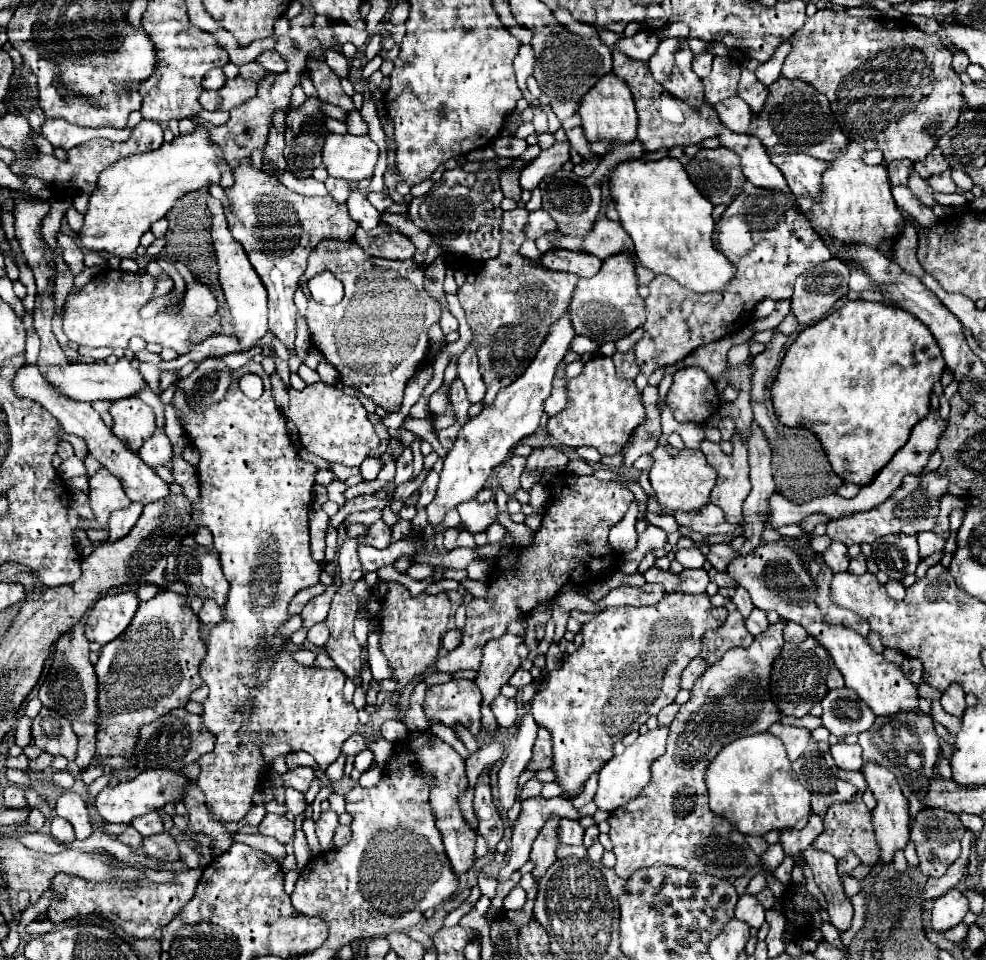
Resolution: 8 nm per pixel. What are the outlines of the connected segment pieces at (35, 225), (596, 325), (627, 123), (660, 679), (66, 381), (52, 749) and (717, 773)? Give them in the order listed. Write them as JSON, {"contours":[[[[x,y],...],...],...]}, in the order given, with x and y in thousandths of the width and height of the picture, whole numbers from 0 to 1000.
{"contours":[[[[18,208],[16,213],[16,248],[24,263],[28,277],[34,283],[39,302],[47,302],[51,296],[49,277],[45,273],[45,250],[41,246],[41,231],[51,221],[51,210],[45,208]]],[[[629,263],[611,273],[611,279],[600,290],[588,290],[578,315],[578,331],[582,346],[606,358],[625,356],[655,335],[653,310],[647,306],[645,275],[639,263]]],[[[615,77],[611,79],[590,102],[588,108],[588,121],[590,121],[590,133],[596,144],[596,148],[606,148],[609,144],[619,144],[627,146],[629,150],[637,150],[645,146],[645,113],[641,104],[641,96],[633,83],[629,83],[625,77]]],[[[684,617],[684,619],[673,619],[673,623],[663,629],[663,631],[625,631],[625,633],[615,633],[611,640],[606,640],[600,648],[596,648],[592,654],[590,654],[590,675],[584,677],[582,681],[574,683],[570,694],[562,700],[558,700],[556,704],[556,715],[552,719],[546,719],[540,727],[540,746],[542,750],[552,756],[558,765],[560,765],[560,773],[562,773],[562,798],[560,802],[564,804],[564,815],[572,821],[572,825],[582,825],[586,823],[588,819],[592,819],[592,815],[598,810],[598,806],[606,804],[621,788],[621,777],[633,769],[633,763],[641,763],[641,760],[647,760],[651,754],[655,754],[655,750],[659,746],[665,746],[673,735],[682,733],[686,723],[690,721],[690,702],[694,700],[694,696],[700,692],[702,685],[706,685],[712,677],[712,665],[718,656],[726,656],[734,650],[738,642],[738,635],[736,633],[726,633],[722,631],[718,619],[694,619],[694,617]]],[[[128,373],[120,375],[118,379],[95,377],[95,379],[69,379],[65,383],[51,383],[45,390],[45,394],[55,406],[59,406],[61,410],[65,410],[67,415],[77,417],[77,419],[95,419],[95,417],[116,419],[122,415],[136,413],[148,400],[144,390],[140,385],[136,385]]],[[[43,738],[41,744],[32,750],[34,775],[49,785],[65,788],[67,792],[77,790],[79,769],[71,756],[71,752],[49,738]]],[[[765,765],[732,779],[716,802],[720,844],[734,850],[755,871],[775,871],[781,865],[815,863],[822,852],[822,825],[801,800],[797,779],[785,765]]]]}

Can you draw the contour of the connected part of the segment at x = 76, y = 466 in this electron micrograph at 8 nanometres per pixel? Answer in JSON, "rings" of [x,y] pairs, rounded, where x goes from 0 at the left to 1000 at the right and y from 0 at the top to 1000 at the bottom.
{"rings":[[[77,475],[65,479],[63,485],[61,485],[61,496],[63,496],[65,500],[71,500],[71,498],[75,498],[75,496],[87,496],[85,481],[83,481],[81,477],[77,477]]]}

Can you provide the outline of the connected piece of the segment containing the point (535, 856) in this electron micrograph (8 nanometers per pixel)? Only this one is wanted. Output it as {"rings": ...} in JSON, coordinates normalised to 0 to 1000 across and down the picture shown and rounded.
{"rings":[[[560,850],[550,867],[546,869],[546,873],[542,875],[542,881],[540,881],[540,888],[538,888],[538,896],[544,898],[544,904],[540,906],[542,915],[546,917],[546,913],[550,908],[554,908],[554,904],[558,900],[562,900],[564,896],[564,871],[566,871],[566,858],[568,858],[568,852],[566,850]]]}

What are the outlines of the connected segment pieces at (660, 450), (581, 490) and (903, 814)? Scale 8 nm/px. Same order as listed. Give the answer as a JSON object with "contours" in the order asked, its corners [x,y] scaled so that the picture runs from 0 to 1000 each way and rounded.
{"contours":[[[[667,465],[661,471],[663,485],[659,490],[659,502],[665,513],[667,525],[677,531],[696,531],[696,533],[710,533],[714,527],[720,525],[720,513],[726,504],[726,490],[716,481],[710,469],[690,469],[688,475],[680,475],[673,465]]],[[[572,492],[568,498],[564,494],[558,500],[556,508],[558,508],[558,521],[550,535],[550,548],[542,556],[540,567],[533,571],[519,571],[511,581],[505,583],[495,604],[495,619],[491,623],[481,623],[479,627],[473,629],[473,652],[469,656],[471,658],[469,673],[462,675],[460,679],[454,679],[452,683],[444,683],[440,692],[444,700],[485,698],[489,690],[489,675],[497,667],[511,663],[515,658],[513,654],[517,648],[529,644],[529,640],[531,642],[538,640],[540,633],[544,633],[546,629],[564,623],[572,608],[601,606],[604,602],[599,601],[612,599],[625,590],[627,578],[617,566],[617,554],[623,546],[627,546],[633,540],[643,515],[627,502],[613,502],[613,500],[606,500],[604,496],[582,496],[578,492]]],[[[878,796],[874,806],[878,808],[878,815],[888,831],[888,842],[884,844],[884,860],[886,860],[886,869],[888,869],[888,877],[890,877],[890,885],[892,885],[892,898],[895,900],[903,900],[907,898],[907,890],[911,885],[917,885],[921,879],[921,833],[913,823],[913,817],[909,815],[907,806],[890,796]]]]}

